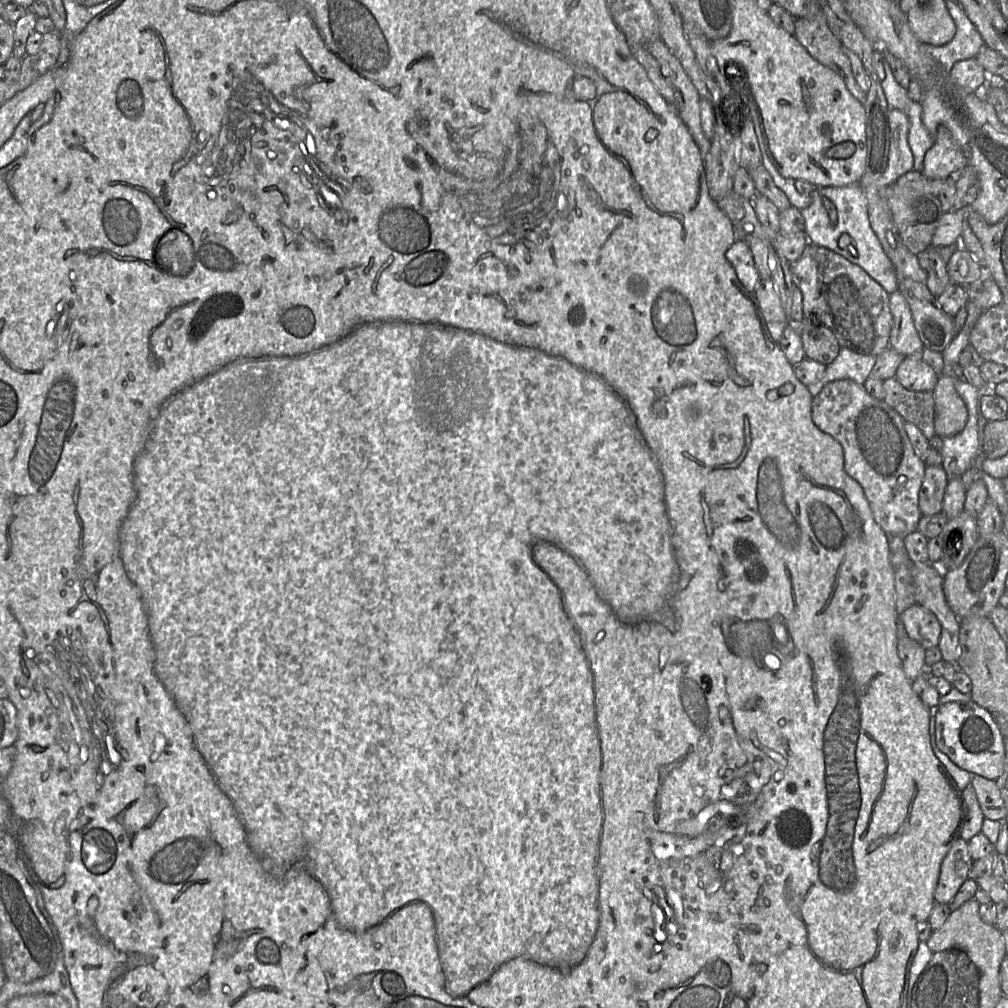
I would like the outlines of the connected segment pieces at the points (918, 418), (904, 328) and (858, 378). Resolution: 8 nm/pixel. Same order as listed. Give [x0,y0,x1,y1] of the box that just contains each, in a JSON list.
[[883,377,935,439],[889,289,923,357],[807,347,876,397]]

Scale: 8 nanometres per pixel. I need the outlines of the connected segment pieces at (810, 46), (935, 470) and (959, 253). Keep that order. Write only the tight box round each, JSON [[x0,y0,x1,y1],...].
[[794,17,866,105],[919,466,948,516],[947,248,983,286]]

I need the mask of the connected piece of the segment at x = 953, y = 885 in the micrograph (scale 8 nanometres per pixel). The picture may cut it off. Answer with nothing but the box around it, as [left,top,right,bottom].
[934,837,973,904]

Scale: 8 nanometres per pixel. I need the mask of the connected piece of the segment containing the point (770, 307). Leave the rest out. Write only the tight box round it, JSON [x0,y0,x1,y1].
[754,279,788,344]

